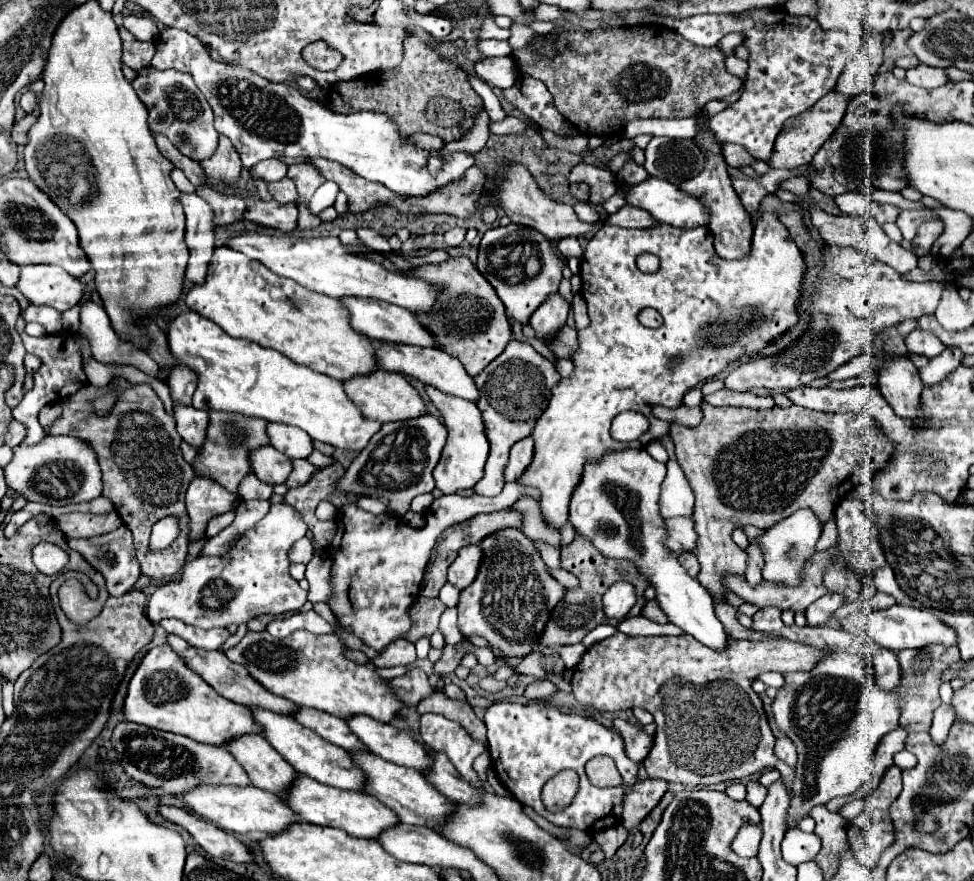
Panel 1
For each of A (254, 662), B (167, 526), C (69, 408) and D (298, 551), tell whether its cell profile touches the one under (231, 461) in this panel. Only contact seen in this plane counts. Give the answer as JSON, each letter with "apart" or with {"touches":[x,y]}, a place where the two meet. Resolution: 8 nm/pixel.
{"A":"apart","B":"apart","C":{"touches":[193,469]},"D":"apart"}

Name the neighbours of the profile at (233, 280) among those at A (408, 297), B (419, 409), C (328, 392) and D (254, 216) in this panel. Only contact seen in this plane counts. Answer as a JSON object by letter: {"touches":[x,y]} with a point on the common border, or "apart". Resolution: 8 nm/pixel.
{"A":{"touches":[281,276]},"B":{"touches":[362,375]},"C":{"touches":[265,347]},"D":"apart"}

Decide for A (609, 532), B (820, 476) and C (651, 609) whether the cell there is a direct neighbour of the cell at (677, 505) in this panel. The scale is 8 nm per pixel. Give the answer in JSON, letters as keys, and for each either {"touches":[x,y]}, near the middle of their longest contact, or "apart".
{"A":{"touches":[659,492]},"B":{"touches":[683,474]},"C":"apart"}

